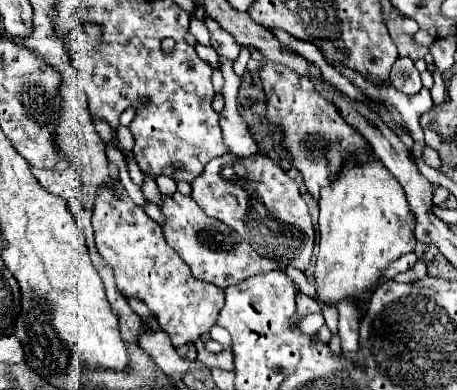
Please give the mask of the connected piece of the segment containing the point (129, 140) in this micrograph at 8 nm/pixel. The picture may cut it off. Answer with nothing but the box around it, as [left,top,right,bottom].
[117,125,134,158]

